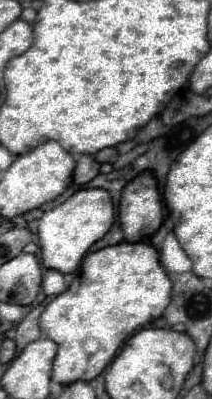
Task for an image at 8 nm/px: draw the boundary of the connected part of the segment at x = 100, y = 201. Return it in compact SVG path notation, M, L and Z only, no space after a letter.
M81 188L63 204L43 212L43 216L39 218L37 236L39 236L39 248L45 268L59 270L63 274L75 272L87 250L109 232L113 220L115 220L113 200L109 192L101 188Z

